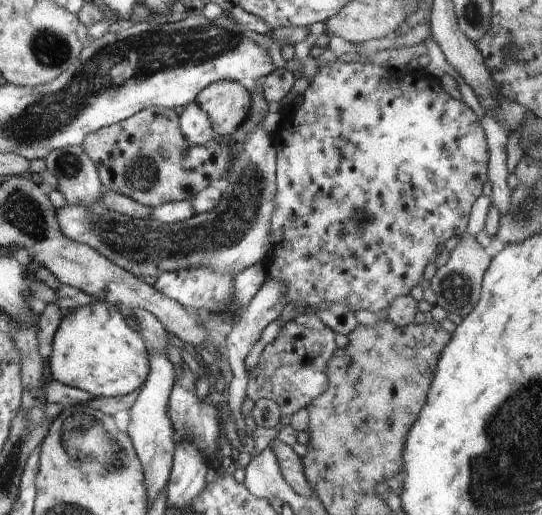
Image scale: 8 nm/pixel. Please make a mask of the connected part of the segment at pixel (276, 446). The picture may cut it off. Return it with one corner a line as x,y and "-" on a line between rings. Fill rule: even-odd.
277,438
271,441
269,447
272,449
272,453
276,455
282,477
291,486
291,489
302,497
315,497
312,493
312,487
304,475
301,458
296,455
291,447

